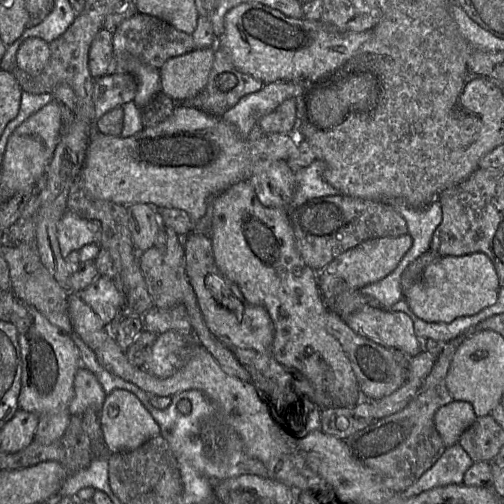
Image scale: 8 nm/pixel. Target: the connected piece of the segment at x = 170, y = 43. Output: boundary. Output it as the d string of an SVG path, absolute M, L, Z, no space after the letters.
M139 12L124 20L112 31L112 34L113 54L116 62L118 62L118 56L130 54L159 70L170 58L196 49L192 34L187 34L160 18Z

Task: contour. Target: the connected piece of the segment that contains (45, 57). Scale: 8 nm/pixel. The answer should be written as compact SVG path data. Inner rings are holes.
M28 38L16 53L16 67L29 75L40 74L50 59L49 44L40 38Z

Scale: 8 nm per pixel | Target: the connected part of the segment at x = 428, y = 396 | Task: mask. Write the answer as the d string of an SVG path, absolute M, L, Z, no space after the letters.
M460 338L443 344L432 370L423 380L414 398L402 410L375 420L345 440L352 456L365 467L380 474L386 487L393 492L406 490L431 468L446 450L436 429L434 417L440 407L454 400L447 388L446 377L459 345Z

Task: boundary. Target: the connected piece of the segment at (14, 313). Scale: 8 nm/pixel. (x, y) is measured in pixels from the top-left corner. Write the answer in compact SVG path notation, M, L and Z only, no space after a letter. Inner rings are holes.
M15 299L10 315L18 330L22 356L19 409L44 416L68 410L74 397L74 378L81 366L80 352L69 334L51 324L34 307Z

